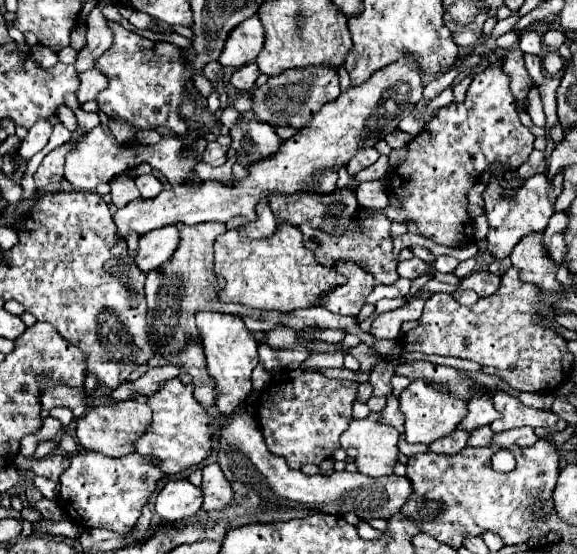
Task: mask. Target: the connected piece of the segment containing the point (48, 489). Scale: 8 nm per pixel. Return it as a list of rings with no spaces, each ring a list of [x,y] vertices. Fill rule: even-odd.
[[[35,476],[33,479],[33,484],[40,490],[45,498],[54,500],[55,497],[58,497],[60,486],[59,482],[54,482],[41,476]]]

